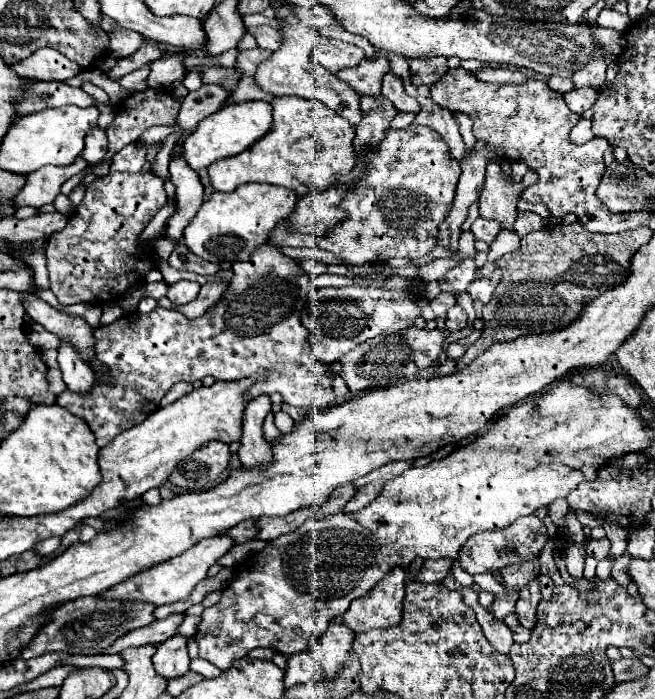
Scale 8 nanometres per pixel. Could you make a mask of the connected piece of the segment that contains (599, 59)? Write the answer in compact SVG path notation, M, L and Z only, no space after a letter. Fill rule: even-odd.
M598 53L594 57L590 57L590 61L572 75L572 81L578 87L594 87L594 89L602 89L604 85L604 75L606 75L606 63L604 57Z

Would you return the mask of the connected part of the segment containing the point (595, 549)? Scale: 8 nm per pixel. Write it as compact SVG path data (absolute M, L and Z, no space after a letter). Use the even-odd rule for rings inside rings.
M592 539L586 543L586 553L594 559L604 559L608 557L608 551L610 551L610 541L608 539Z

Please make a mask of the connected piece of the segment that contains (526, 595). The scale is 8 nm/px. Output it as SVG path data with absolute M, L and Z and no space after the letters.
M534 577L528 583L528 587L524 587L522 594L519 594L514 609L520 623L528 629L532 629L532 623L536 623L536 607L540 603L540 599L542 599L540 597L540 583L538 583L538 577Z

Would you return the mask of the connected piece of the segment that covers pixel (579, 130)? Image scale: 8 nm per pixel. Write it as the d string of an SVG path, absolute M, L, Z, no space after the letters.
M580 119L578 125L572 129L570 135L572 135L572 139L574 139L576 145L582 145L582 143L590 141L590 139L594 137L594 133L592 133L592 129L590 129L590 121L588 121L588 119Z

